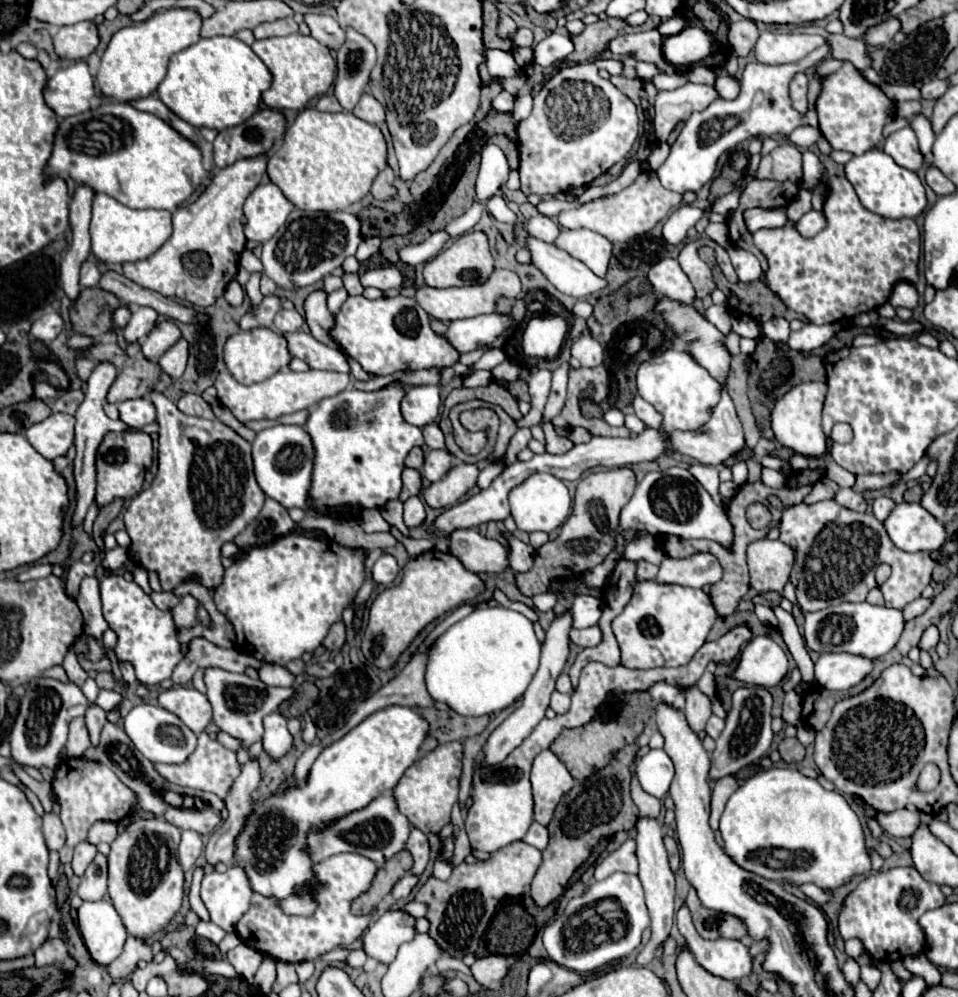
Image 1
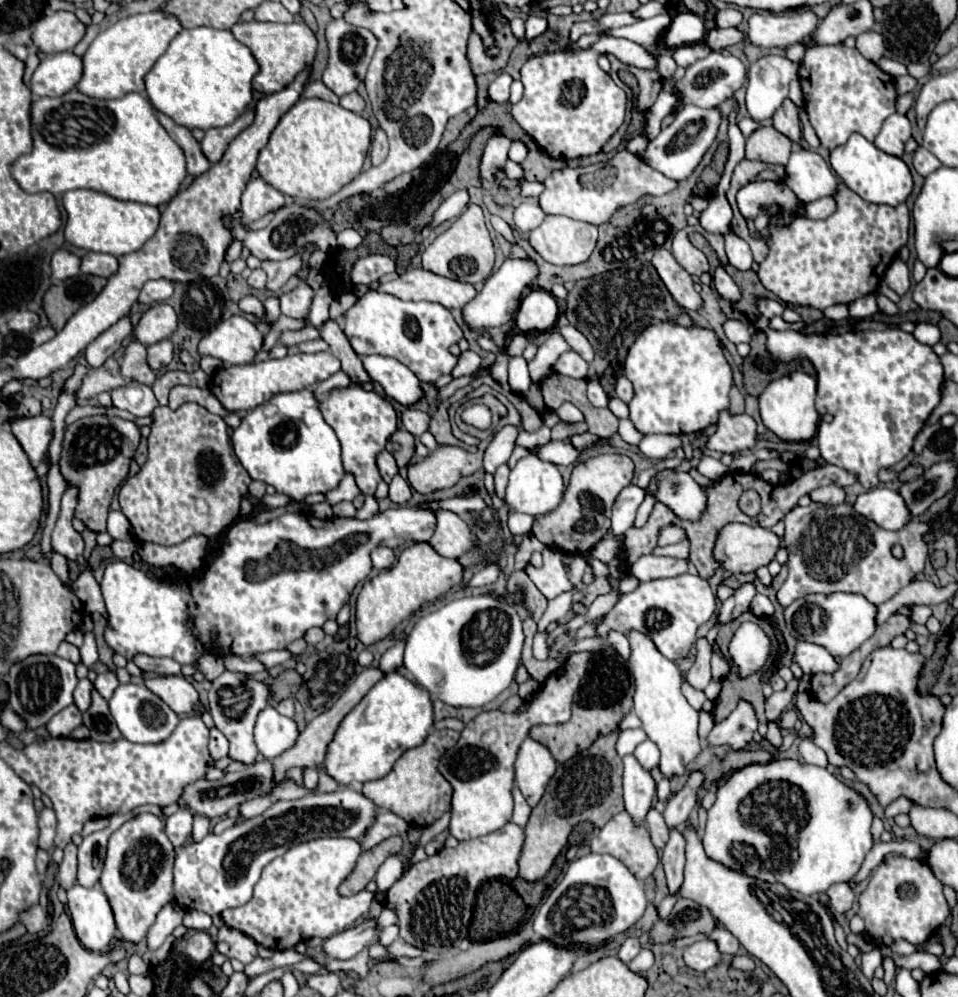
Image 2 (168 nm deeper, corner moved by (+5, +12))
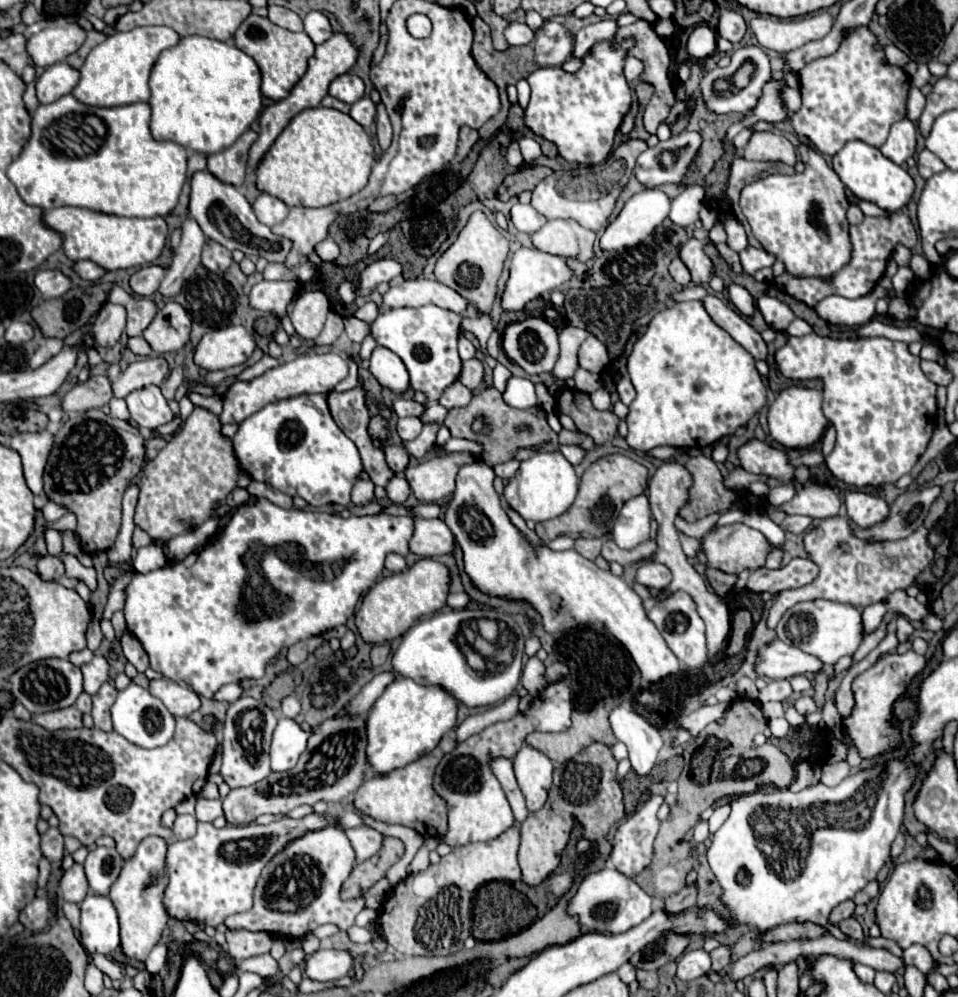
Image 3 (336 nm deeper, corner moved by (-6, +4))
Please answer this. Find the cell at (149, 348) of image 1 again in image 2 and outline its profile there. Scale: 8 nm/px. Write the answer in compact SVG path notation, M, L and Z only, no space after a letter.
M153 304L135 326L135 338L141 344L155 344L169 338L177 328L175 310L169 304Z

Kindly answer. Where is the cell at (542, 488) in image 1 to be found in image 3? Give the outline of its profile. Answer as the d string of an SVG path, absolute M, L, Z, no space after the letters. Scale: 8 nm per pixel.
M536 452L532 458L524 460L514 478L508 480L508 486L504 488L504 498L524 520L544 522L562 516L572 506L576 492L578 478L572 464L560 452Z

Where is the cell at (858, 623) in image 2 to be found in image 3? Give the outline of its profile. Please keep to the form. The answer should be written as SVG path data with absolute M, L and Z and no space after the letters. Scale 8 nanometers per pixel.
M812 600L792 606L778 622L776 632L782 642L794 644L804 652L818 656L826 666L834 666L840 658L854 654L866 636L862 610L852 604L840 604L830 600Z

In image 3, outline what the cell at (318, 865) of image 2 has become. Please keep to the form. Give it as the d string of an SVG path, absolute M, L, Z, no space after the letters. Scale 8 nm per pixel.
M326 828L322 832L310 832L310 836L304 836L302 840L294 840L294 844L286 848L286 852L274 856L274 860L270 860L270 864L262 870L258 888L254 890L254 906L250 908L250 912L228 916L224 924L232 930L244 928L250 932L268 932L280 940L304 938L306 934L314 932L322 924L334 924L338 926L338 930L346 932L356 924L358 912L364 910L364 902L344 902L340 898L340 888L344 880L350 876L350 872L354 870L354 862L356 862L356 852L342 830Z

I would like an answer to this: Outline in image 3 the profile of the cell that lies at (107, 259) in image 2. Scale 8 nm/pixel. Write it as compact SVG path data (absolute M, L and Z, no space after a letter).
M82 260L82 262L76 262L74 270L84 278L84 280L100 280L106 270L100 268L96 262L90 262L90 260Z

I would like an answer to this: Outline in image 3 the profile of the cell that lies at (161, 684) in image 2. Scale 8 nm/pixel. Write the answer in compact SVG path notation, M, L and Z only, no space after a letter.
M166 678L152 680L150 682L150 694L160 698L164 702L164 706L174 716L180 716L180 718L186 718L200 708L200 698L194 690L190 690L186 686L180 686L172 680L166 680Z

